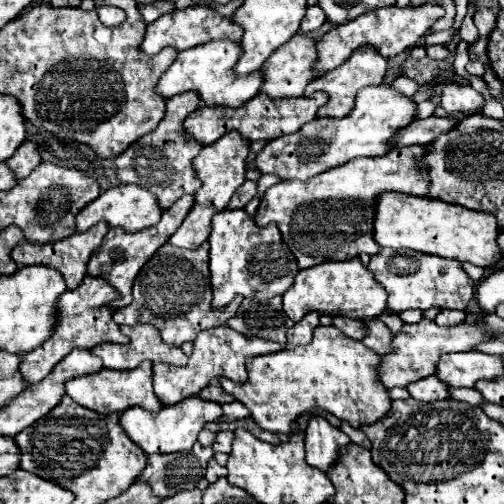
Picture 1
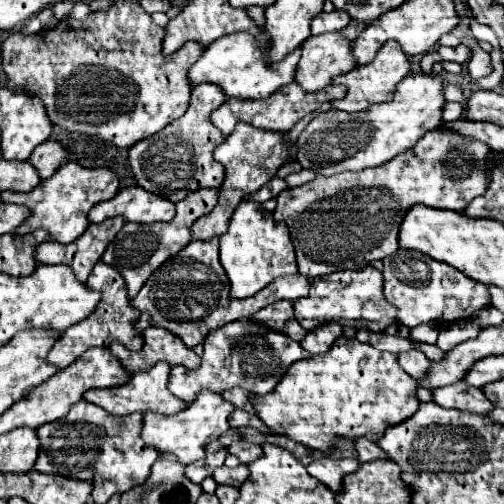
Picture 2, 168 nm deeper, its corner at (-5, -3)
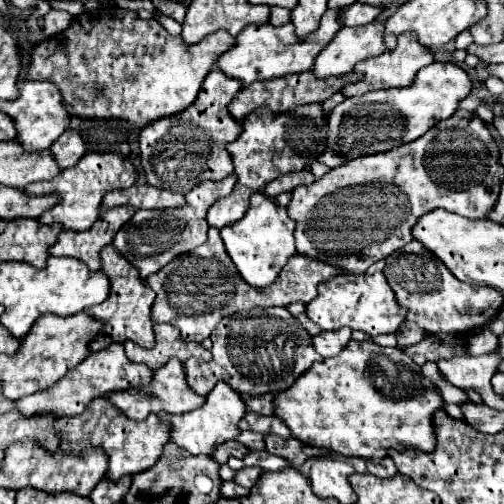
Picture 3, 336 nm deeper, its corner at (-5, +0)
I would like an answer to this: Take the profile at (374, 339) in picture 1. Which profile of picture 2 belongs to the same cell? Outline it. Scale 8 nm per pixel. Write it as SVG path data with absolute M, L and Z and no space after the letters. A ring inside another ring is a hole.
M419 350L401 352L401 354L397 354L397 360L399 360L401 368L413 378L421 376L421 372L425 372L425 368L429 368L429 358Z

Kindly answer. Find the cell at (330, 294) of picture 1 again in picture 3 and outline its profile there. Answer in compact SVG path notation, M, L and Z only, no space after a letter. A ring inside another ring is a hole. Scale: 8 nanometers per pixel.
M381 271L375 275L337 275L329 281L323 281L317 289L319 295L307 303L307 317L315 321L323 331L351 327L375 337L379 333L395 333L407 317L407 309L395 301L395 293L389 289L389 283Z

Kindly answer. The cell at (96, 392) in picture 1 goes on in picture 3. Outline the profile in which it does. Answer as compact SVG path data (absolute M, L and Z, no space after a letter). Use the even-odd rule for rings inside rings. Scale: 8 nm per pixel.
M173 357L165 367L155 371L155 377L149 385L143 385L141 389L129 389L129 393L113 393L113 397L105 397L109 399L113 405L117 405L117 409L121 409L129 419L135 421L143 421L149 413L187 413L193 409L199 409L205 403L205 397L197 395L185 381L185 365L181 359Z

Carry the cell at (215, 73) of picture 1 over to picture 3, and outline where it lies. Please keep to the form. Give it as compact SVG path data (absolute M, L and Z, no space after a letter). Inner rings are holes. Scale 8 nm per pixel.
M341 7L337 9L327 9L321 25L317 31L313 31L309 37L299 39L295 35L295 29L291 23L285 23L281 27L275 27L271 23L267 25L249 25L243 29L243 33L237 35L237 45L221 55L217 61L217 69L225 71L229 77L239 79L245 85L251 85L255 81L269 81L275 77L283 77L287 73L301 73L309 71L315 63L315 57L329 45L329 41L335 37L335 33L343 27L341 23Z

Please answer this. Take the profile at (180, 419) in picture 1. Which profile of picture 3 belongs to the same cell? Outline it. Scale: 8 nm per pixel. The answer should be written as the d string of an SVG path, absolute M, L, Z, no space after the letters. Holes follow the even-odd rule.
M219 381L215 385L215 389L207 395L207 403L201 409L195 409L195 411L183 413L183 415L159 413L159 417L161 417L161 421L171 423L171 439L177 441L177 445L181 445L181 449L185 449L193 455L201 455L201 453L211 455L217 445L237 439L237 435L239 435L237 423L241 421L241 417L245 413L247 413L247 407L245 407L241 395L225 381Z

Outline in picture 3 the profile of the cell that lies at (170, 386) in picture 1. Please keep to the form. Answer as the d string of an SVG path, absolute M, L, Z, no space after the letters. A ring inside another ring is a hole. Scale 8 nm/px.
M269 307L259 313L221 319L213 331L213 359L209 363L187 359L185 371L187 383L199 395L207 395L217 381L227 381L239 393L265 395L289 389L299 375L321 359L313 349L311 335L299 321L285 307Z

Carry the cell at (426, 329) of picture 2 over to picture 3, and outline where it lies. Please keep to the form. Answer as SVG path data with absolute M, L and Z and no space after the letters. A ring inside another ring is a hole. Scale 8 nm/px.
M403 323L401 329L395 335L397 335L397 345L399 347L407 347L407 345L415 345L417 341L421 341L425 331L421 331L417 325L409 327L409 323Z

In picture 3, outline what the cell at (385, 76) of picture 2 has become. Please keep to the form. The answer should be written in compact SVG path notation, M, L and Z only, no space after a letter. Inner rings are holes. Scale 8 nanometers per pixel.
M403 33L397 41L397 47L393 51L385 51L377 57L359 61L355 65L357 73L363 73L363 81L353 83L353 85L345 85L343 87L343 95L351 97L351 95L365 95L369 91L377 91L377 89L391 89L391 87L409 87L415 81L415 75L421 67L433 63L433 51L425 45L421 45L417 41L417 37L413 33Z

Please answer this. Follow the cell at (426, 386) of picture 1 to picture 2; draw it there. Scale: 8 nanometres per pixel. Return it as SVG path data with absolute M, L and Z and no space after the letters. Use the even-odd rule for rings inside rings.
M463 380L445 388L435 388L433 402L443 408L457 408L475 414L487 414L493 408L493 404L489 404L489 400L479 388L469 388Z

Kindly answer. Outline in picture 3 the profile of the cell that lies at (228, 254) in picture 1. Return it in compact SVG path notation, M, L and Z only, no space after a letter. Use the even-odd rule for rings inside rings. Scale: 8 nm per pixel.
M257 191L251 197L251 207L245 213L245 217L221 229L221 237L241 277L253 287L267 287L277 279L279 269L287 265L289 257L297 253L293 231L295 231L295 221L287 215L287 209L277 205L265 193Z

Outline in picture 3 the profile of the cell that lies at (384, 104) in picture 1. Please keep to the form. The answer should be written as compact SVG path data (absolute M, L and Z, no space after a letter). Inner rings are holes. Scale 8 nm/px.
M435 61L417 73L417 81L411 87L347 97L337 105L329 115L329 147L343 157L357 159L361 155L373 155L411 143L427 133L437 121L449 119L471 89L473 79L459 65Z

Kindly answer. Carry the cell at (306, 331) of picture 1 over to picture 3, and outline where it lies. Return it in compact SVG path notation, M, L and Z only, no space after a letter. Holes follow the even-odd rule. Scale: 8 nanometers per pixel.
M339 329L333 333L319 333L313 337L313 345L321 357L335 357L351 341L351 329Z

